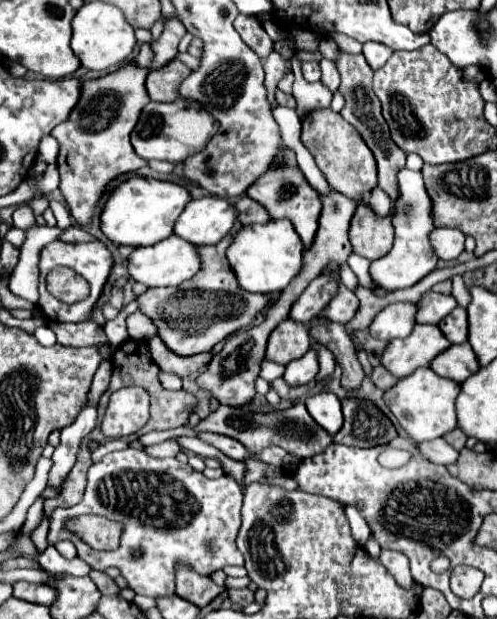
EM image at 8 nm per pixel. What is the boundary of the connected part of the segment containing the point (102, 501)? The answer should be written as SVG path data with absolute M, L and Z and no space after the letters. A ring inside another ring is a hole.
M129 446L127 450L105 454L103 460L89 468L87 478L89 482L83 500L73 508L57 508L53 512L47 540L49 544L71 540L77 546L79 558L93 570L115 566L121 570L121 576L133 592L161 598L175 592L177 564L187 564L203 576L209 576L227 564L243 566L243 554L235 544L241 526L243 492L229 476L209 480L189 464L181 464L177 458L159 460ZM79 514L103 514L123 522L125 532L121 536L121 548L99 552L85 544L67 528L67 522ZM203 530L217 530L213 554L203 552Z

